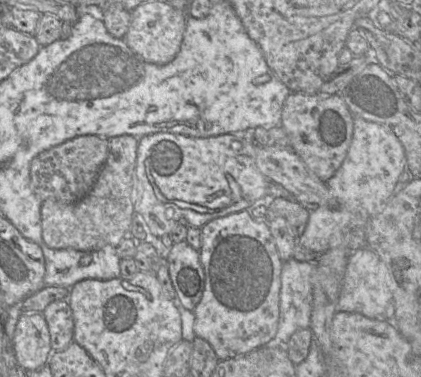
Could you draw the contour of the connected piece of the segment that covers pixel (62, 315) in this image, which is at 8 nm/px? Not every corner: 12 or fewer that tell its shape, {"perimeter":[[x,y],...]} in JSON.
{"perimeter":[[67,300],[42,312],[53,351],[74,341],[74,320]]}

